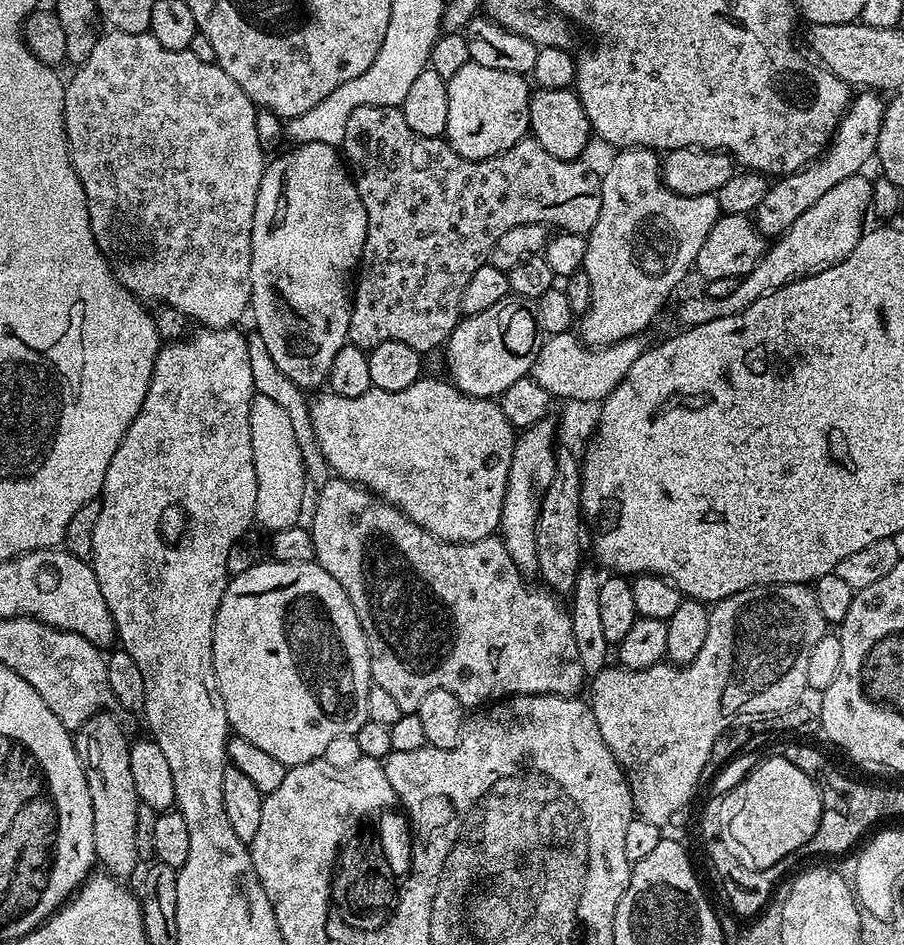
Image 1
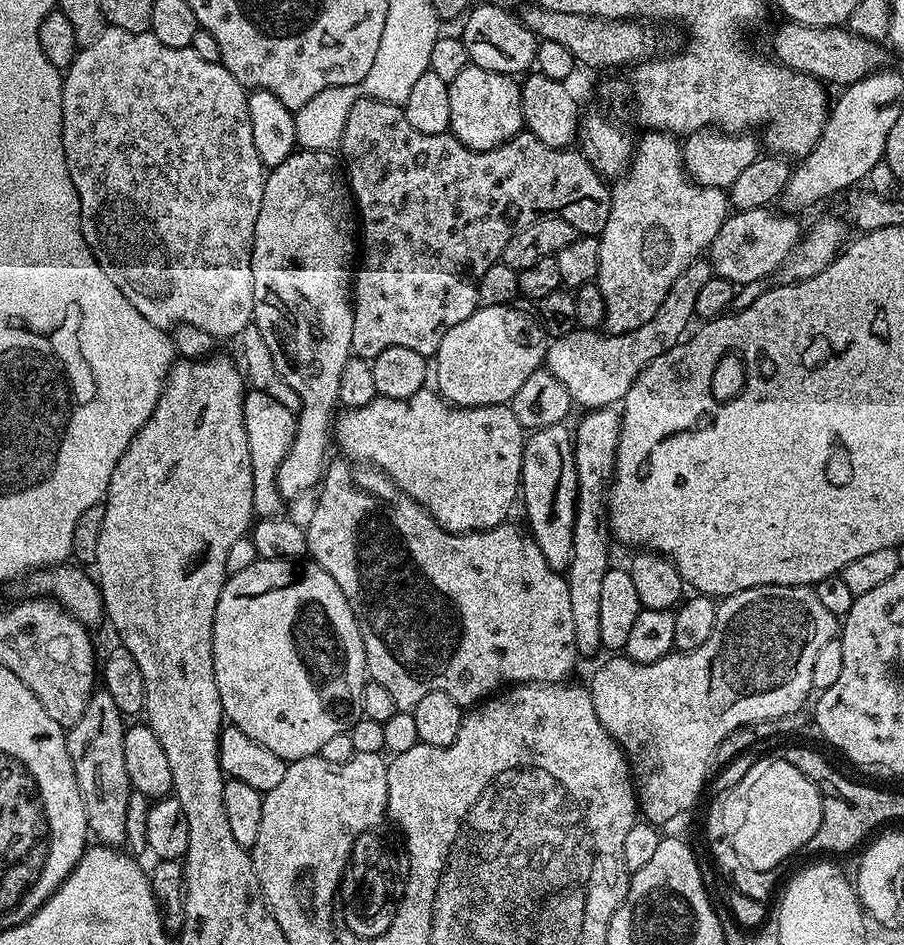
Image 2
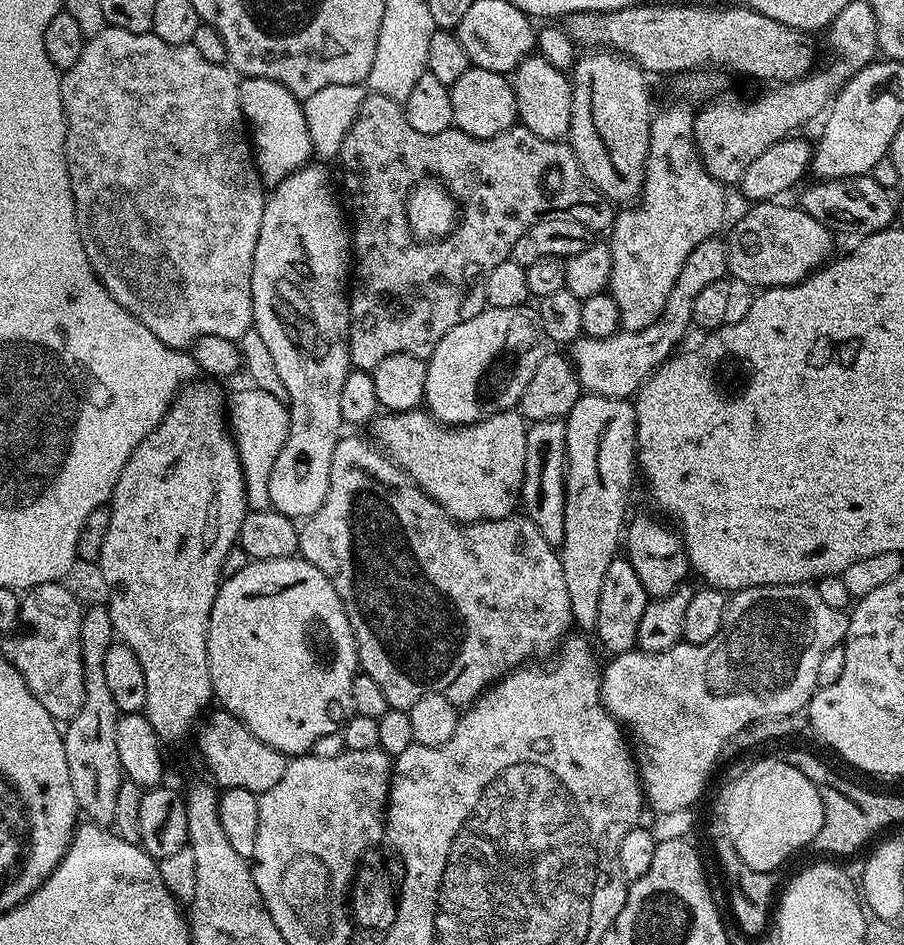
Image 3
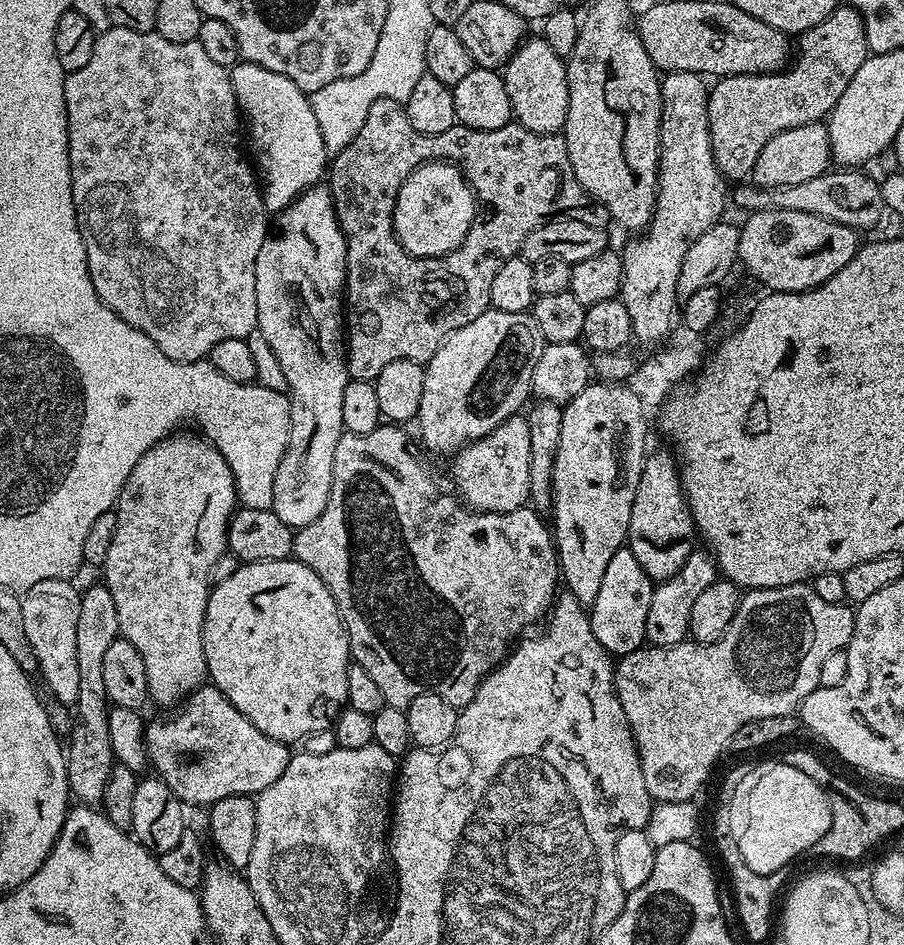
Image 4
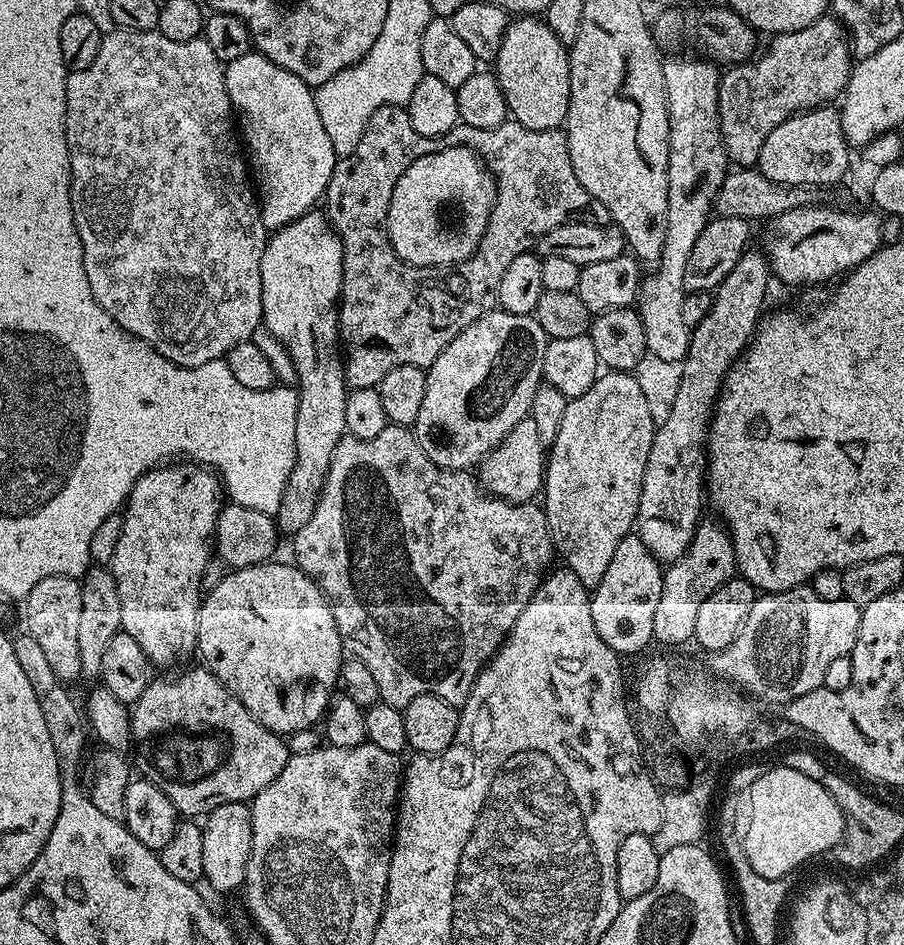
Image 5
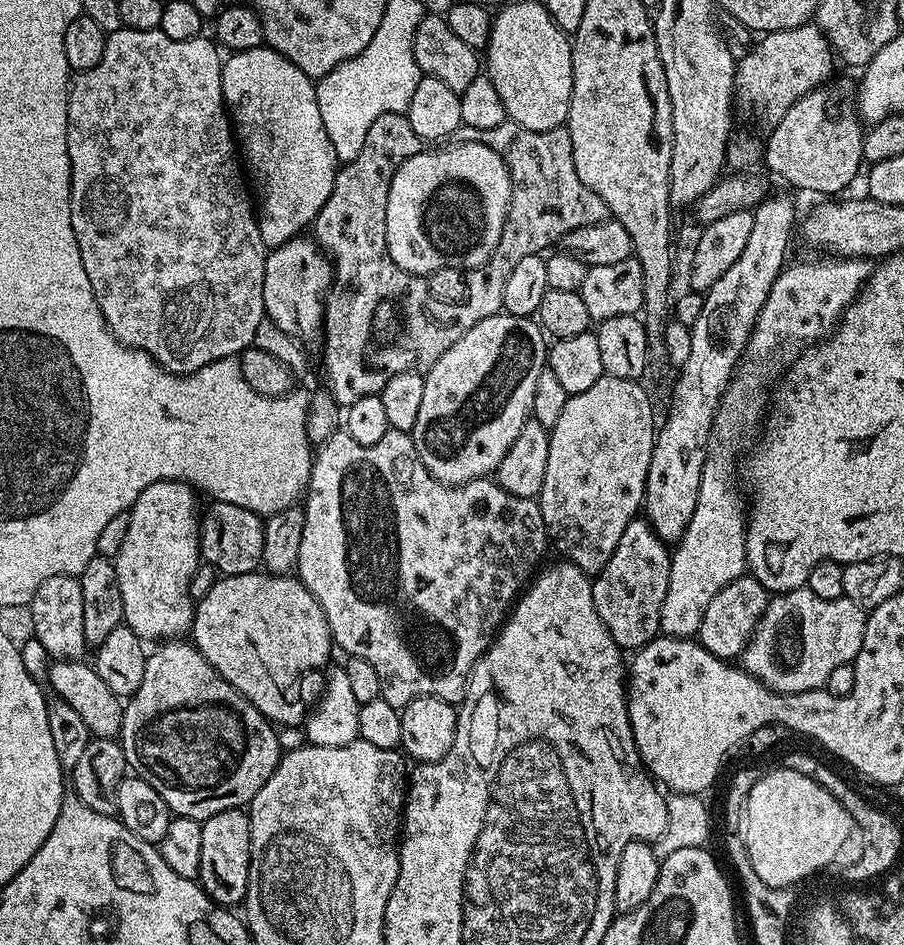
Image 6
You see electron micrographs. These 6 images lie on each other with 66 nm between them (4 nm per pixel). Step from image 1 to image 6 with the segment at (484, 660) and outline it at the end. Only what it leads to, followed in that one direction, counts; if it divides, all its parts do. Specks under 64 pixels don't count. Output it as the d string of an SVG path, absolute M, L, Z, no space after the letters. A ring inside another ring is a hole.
M393 428L382 434L381 440L374 442L374 446L362 446L362 442L354 442L347 430L337 430L323 441L312 458L312 473L308 479L302 511L304 525L302 542L298 542L295 575L304 583L306 590L314 594L318 606L322 606L326 622L330 626L333 645L339 651L341 648L348 656L366 658L366 662L370 662L370 666L378 670L378 683L382 685L380 699L401 710L419 696L437 696L446 702L459 705L468 687L468 675L472 673L472 668L481 654L492 645L496 633L508 619L513 604L533 579L532 567L543 558L544 547L549 547L550 544L548 532L544 529L542 510L535 499L518 498L492 478L472 480L469 484L455 486L443 484L434 479L430 470L420 461L411 435Z

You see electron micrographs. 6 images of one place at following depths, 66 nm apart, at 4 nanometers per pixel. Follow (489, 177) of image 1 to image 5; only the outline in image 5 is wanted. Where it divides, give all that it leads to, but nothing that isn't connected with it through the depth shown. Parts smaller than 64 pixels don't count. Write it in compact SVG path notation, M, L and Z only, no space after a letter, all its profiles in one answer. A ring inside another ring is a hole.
M399 104L378 106L378 110L374 110L374 114L370 114L370 122L366 122L366 130L362 130L362 138L358 142L358 146L354 146L354 150L350 154L339 157L334 166L334 174L330 174L330 182L328 183L328 189L324 191L322 204L326 209L328 223L332 231L336 233L336 237L342 242L342 254L344 255L342 258L342 286L340 287L340 298L338 301L338 319L340 321L344 379L349 389L376 388L382 382L382 378L386 378L386 374L390 370L394 370L394 366L418 366L426 370L438 358L438 354L442 354L442 350L446 350L446 346L450 341L458 334L462 334L462 330L466 330L466 326L470 326L478 318L482 318L497 307L498 282L502 282L502 274L510 266L510 262L514 262L514 258L518 258L518 254L529 251L536 241L539 240L540 236L550 230L554 230L554 226L562 226L570 220L577 219L581 214L587 213L584 211L587 210L588 204L590 205L588 191L582 186L582 182L578 182L578 174L574 174L574 166L570 166L570 154L573 149L570 147L567 131L560 128L530 130L526 126L522 126L518 121L509 118L503 124L493 128L475 128L461 122L457 124L454 130L447 132L442 137L442 140L448 146L463 146L472 149L483 160L485 168L488 169L488 173L492 175L493 180L496 182L496 201L492 203L492 213L488 219L488 225L484 231L482 242L478 246L476 253L469 260L463 260L460 264L455 265L454 270L444 271L435 268L415 268L413 264L405 264L404 261L398 258L398 254L392 248L392 243L388 241L390 198L394 198L394 186L398 186L398 178L402 178L402 174L406 174L410 162L414 162L431 152L436 152L442 147L439 139L431 140L426 138L422 134L418 134L418 130L414 130L414 126L410 126L410 114L407 107Z

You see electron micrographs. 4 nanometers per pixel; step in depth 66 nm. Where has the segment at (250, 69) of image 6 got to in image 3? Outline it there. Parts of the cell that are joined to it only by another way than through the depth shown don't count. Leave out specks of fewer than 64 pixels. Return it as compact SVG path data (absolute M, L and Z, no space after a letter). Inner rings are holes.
M249 76L240 80L240 105L245 125L250 133L254 149L256 169L265 185L281 184L287 176L294 174L313 159L310 130L306 126L306 114L301 100L286 86L270 78Z

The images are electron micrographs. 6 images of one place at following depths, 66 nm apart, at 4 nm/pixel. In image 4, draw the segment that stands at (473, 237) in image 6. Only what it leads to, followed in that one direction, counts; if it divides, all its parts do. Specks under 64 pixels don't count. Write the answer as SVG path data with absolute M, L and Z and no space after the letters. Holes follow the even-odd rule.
M442 160L418 166L396 195L394 228L401 246L412 256L434 258L450 254L466 238L476 217L476 194L464 173Z

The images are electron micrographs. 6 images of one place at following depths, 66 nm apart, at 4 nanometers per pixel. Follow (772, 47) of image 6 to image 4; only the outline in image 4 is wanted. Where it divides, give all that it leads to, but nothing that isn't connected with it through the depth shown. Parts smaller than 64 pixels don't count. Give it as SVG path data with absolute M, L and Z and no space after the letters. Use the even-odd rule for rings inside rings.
M844 2L829 16L822 18L818 26L799 33L794 59L787 65L786 70L719 77L708 93L708 125L714 162L720 173L729 181L747 181L754 170L754 162L758 162L758 154L762 154L762 146L766 146L766 142L770 142L774 134L782 134L794 126L821 123L836 105L838 98L842 98L846 86L850 86L850 78L858 74L858 66L862 66L862 62L866 62L869 55L862 18L858 10L852 8L851 3Z

